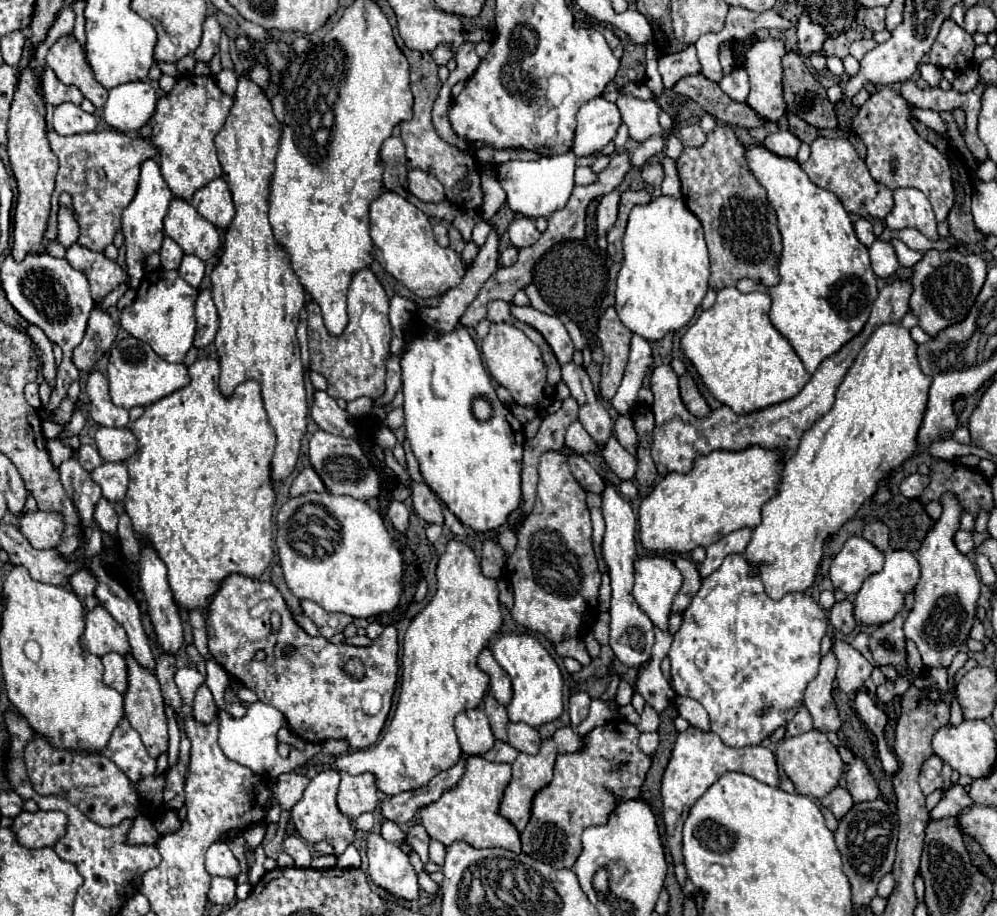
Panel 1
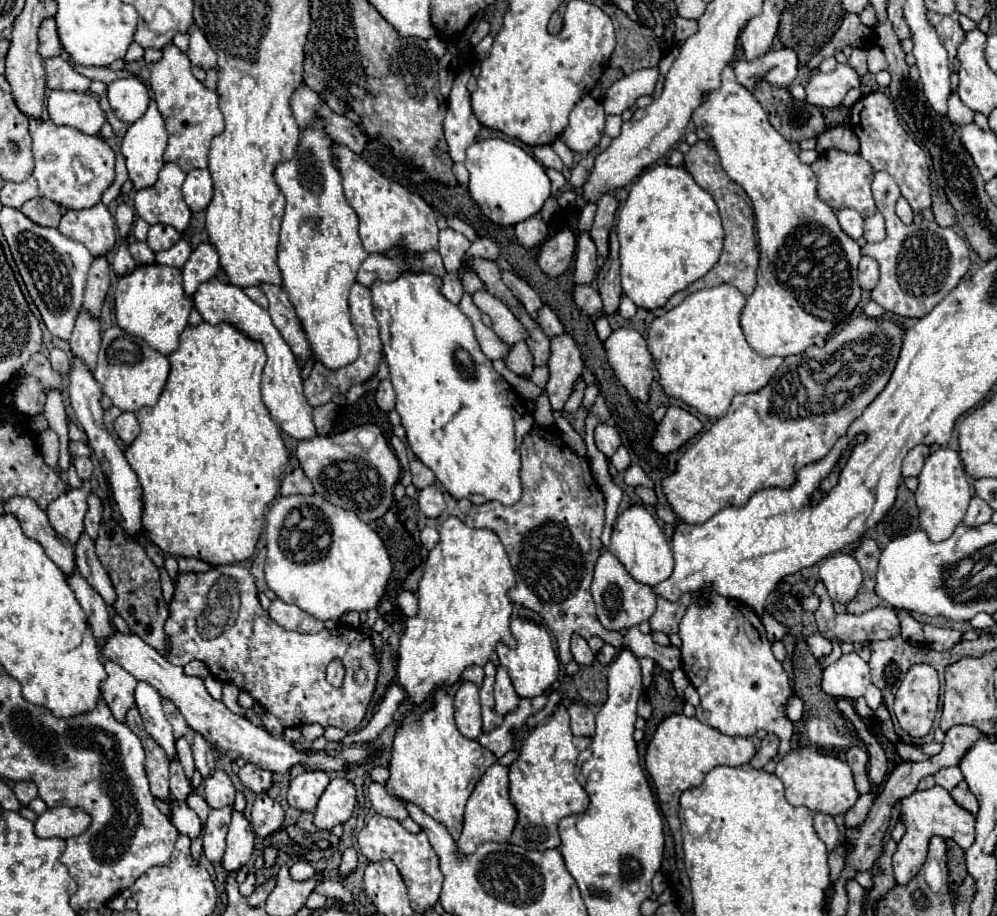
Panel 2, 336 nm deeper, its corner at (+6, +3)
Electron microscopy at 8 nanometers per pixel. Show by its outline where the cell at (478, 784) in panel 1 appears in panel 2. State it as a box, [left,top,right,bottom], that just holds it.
[385,689,483,841]

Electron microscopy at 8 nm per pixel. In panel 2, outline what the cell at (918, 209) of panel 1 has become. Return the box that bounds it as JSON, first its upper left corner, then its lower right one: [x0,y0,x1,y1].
[861,171,969,317]

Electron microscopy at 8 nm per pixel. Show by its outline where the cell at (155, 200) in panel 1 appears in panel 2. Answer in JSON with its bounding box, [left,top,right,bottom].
[121,99,169,189]

